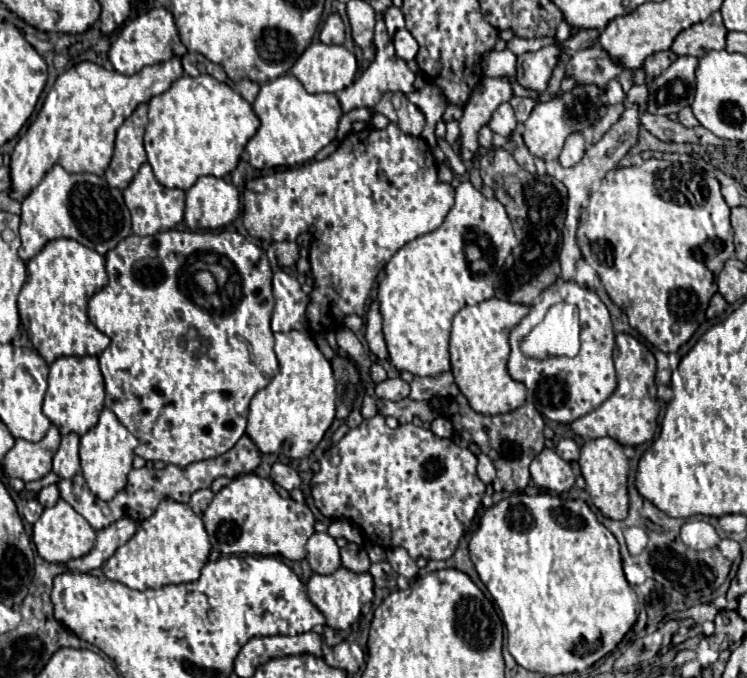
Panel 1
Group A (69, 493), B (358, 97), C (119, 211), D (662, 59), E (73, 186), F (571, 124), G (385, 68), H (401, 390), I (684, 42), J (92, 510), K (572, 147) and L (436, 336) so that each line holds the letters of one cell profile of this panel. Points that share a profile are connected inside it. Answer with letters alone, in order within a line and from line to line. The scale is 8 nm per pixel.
A J
B G
C E
D
F
H
I
K
L

